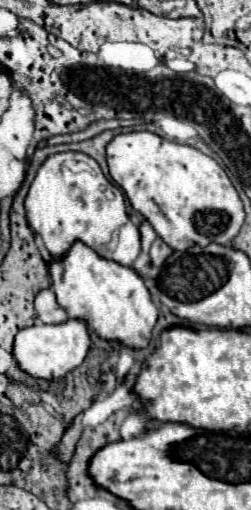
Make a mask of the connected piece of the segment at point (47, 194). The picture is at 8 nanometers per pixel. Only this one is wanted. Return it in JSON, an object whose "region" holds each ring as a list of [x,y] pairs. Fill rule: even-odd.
{"region":[[[84,153],[50,155],[38,169],[24,207],[30,229],[42,237],[52,259],[62,259],[74,241],[82,241],[100,257],[126,267],[132,267],[140,255],[140,233],[126,215],[122,189],[110,183],[102,175],[100,165]]]}

